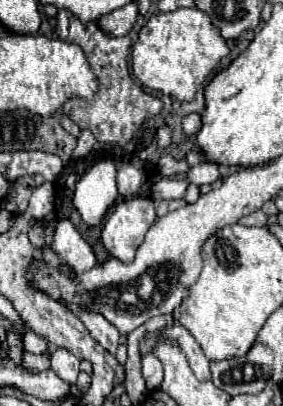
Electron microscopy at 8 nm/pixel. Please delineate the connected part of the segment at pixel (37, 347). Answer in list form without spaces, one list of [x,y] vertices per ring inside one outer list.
[[[26,331],[24,335],[22,335],[22,343],[24,343],[24,349],[28,351],[28,353],[46,353],[46,349],[48,349],[48,343],[46,343],[46,339],[44,337],[40,337],[40,335],[36,335],[36,333],[32,333],[32,331]]]

